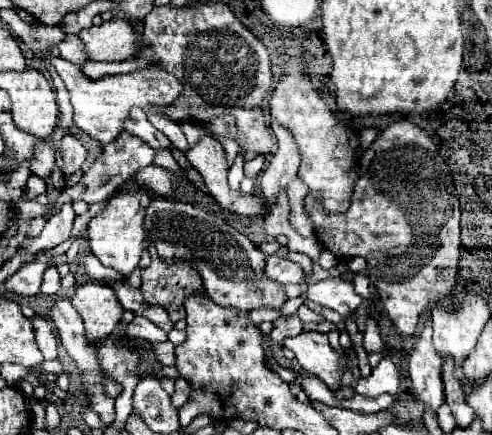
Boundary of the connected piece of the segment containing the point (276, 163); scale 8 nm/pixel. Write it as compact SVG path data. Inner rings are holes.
M271 120L271 128L277 136L277 152L271 156L259 180L261 194L267 200L267 204L275 202L277 192L283 190L289 184L289 180L297 176L299 170L299 148L293 136L289 136L289 130L281 128L277 120Z

